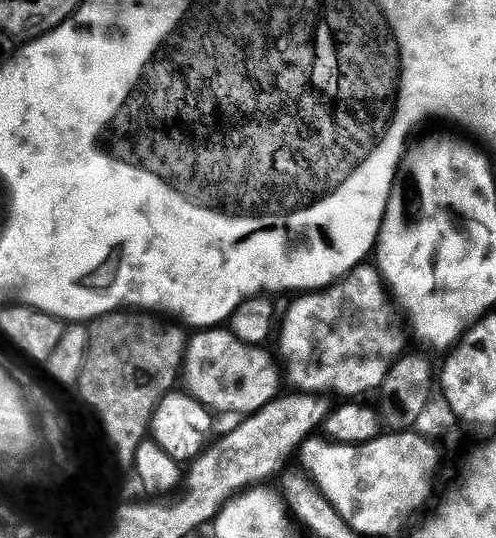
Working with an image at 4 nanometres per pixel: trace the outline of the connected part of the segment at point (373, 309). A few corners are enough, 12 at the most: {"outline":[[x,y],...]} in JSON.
{"outline":[[377,266],[302,293],[276,335],[298,393],[377,392],[404,355]]}

